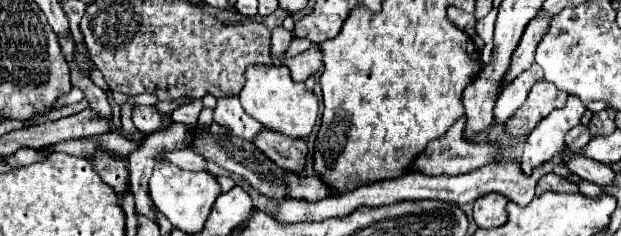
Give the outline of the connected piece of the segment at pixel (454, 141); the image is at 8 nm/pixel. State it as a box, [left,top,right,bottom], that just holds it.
[409,116,499,174]

